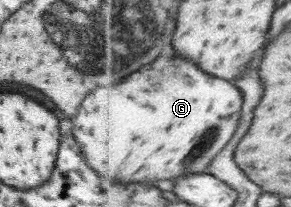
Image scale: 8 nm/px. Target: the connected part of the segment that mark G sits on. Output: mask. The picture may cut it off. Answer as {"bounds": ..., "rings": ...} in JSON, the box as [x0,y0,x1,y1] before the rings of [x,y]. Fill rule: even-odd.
{"bounds":[73,53,245,183],"rings":[[[165,53],[161,59],[157,59],[157,63],[151,63],[139,73],[129,75],[129,79],[123,83],[115,87],[97,87],[91,95],[87,95],[77,115],[73,117],[73,137],[81,145],[86,162],[101,177],[117,178],[125,183],[159,179],[177,181],[187,174],[210,173],[217,155],[231,143],[233,135],[237,133],[243,105],[245,95],[237,85],[205,73],[191,59]]]}

